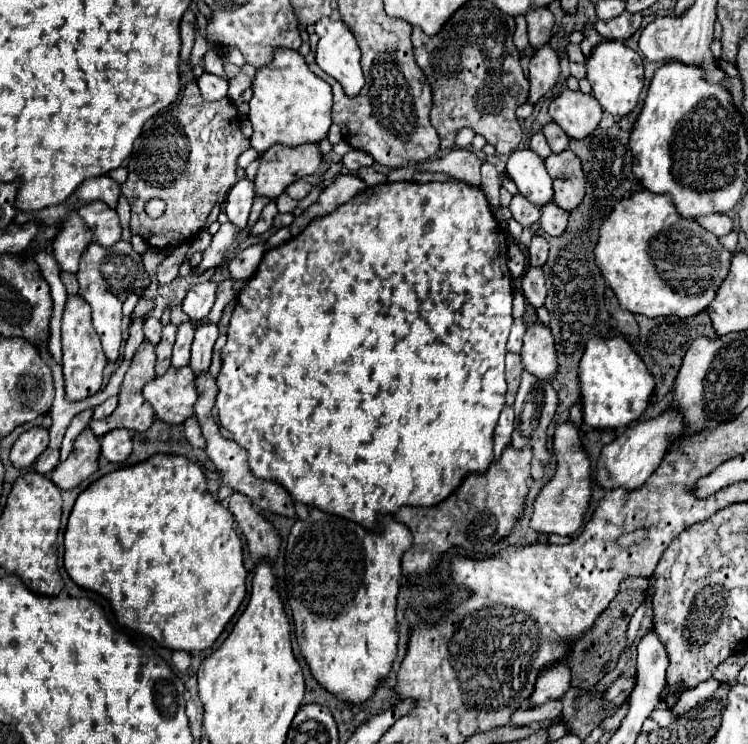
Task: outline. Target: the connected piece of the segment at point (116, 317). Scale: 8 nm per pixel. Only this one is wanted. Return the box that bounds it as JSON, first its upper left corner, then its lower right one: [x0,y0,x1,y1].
[76,241,148,361]

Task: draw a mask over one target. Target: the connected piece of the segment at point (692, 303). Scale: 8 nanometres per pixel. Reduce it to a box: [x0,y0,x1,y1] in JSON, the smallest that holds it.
[594,189,732,319]

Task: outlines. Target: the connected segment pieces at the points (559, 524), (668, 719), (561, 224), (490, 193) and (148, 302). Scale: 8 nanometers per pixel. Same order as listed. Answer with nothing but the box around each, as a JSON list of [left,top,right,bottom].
[[530,419,592,535],[650,709,683,727],[540,203,568,237],[480,163,500,209],[134,291,154,317]]

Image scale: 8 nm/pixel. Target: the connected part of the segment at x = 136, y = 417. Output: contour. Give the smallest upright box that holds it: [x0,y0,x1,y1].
[88,341,156,437]

